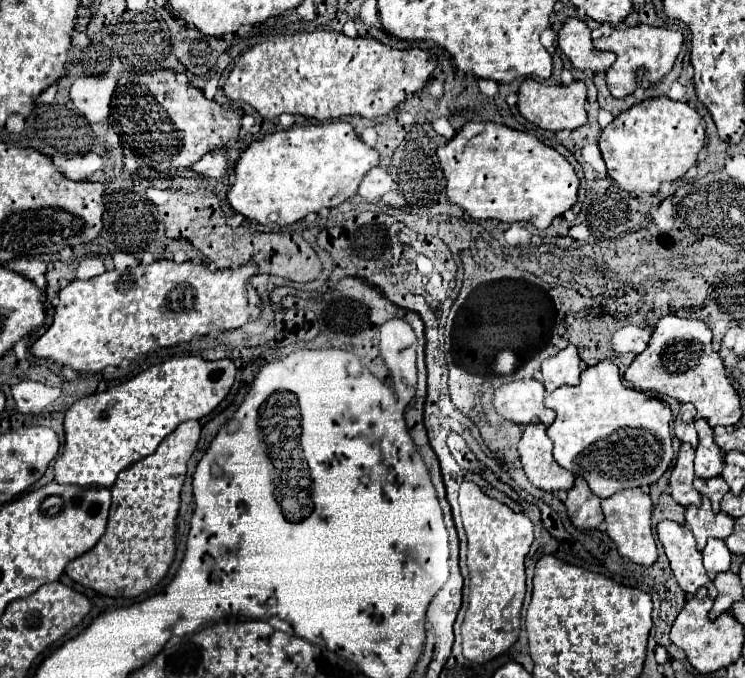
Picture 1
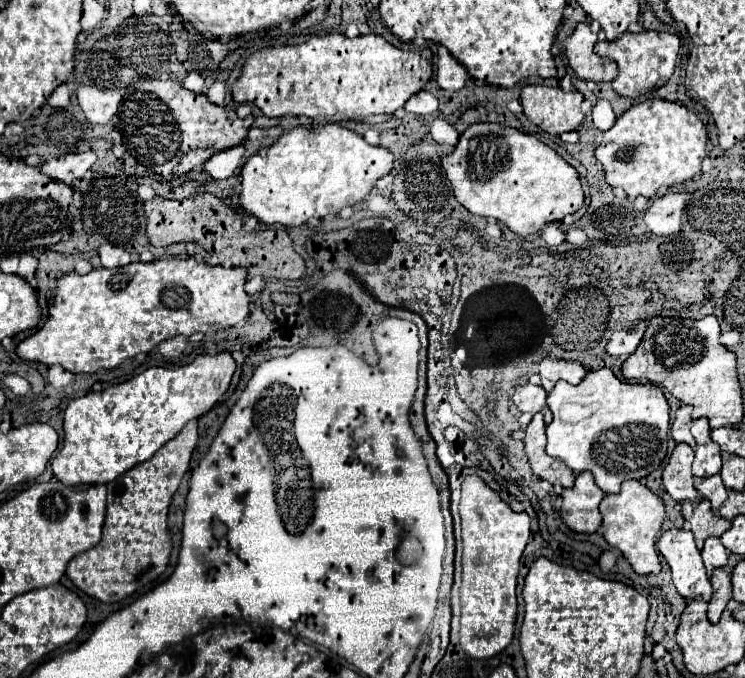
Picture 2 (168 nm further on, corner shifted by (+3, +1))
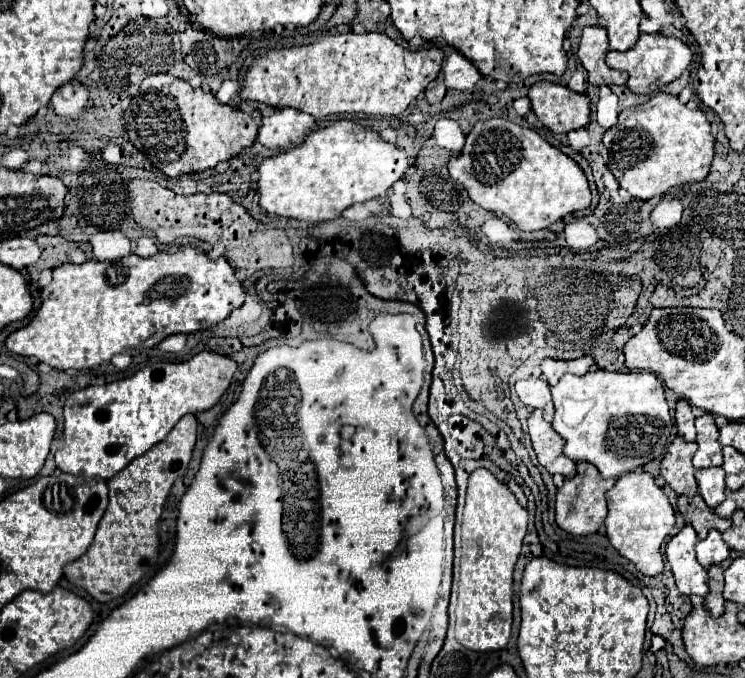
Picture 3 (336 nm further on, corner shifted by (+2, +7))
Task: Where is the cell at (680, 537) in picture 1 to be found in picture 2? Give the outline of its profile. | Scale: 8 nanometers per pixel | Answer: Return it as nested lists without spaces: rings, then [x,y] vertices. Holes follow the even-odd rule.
[[[686,528],[664,530],[658,540],[658,550],[672,570],[676,590],[686,600],[702,596],[706,602],[710,602],[712,586],[706,576],[700,550],[694,544],[692,532]]]

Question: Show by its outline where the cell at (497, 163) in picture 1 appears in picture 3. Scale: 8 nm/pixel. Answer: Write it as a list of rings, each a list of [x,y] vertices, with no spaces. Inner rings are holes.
[[[503,118],[473,126],[461,156],[451,158],[449,174],[465,186],[475,204],[489,212],[505,214],[525,232],[543,230],[591,204],[587,178],[575,160],[553,148],[535,130]]]

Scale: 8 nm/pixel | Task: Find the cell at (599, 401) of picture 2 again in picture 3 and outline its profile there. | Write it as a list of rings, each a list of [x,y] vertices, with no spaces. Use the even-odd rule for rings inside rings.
[[[591,370],[585,376],[565,374],[557,386],[551,388],[555,418],[553,428],[565,440],[565,456],[579,462],[591,462],[599,468],[603,478],[617,478],[633,468],[645,466],[657,456],[663,456],[671,436],[671,416],[665,400],[665,392],[661,382],[651,372],[607,372],[607,370]]]

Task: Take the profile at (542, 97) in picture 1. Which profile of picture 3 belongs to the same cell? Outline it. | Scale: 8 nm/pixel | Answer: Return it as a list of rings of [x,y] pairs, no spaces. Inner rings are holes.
[[[539,82],[531,86],[529,100],[535,116],[557,134],[585,128],[591,118],[591,102],[585,94],[577,94],[567,86]]]

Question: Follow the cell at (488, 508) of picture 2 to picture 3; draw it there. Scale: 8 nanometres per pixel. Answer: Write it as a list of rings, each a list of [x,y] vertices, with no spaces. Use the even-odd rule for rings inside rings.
[[[477,468],[469,476],[467,502],[463,510],[463,552],[460,560],[459,604],[457,604],[457,642],[475,652],[491,652],[507,646],[513,622],[513,568],[521,552],[523,538],[527,534],[527,510],[519,506],[513,492],[501,484],[489,470]]]

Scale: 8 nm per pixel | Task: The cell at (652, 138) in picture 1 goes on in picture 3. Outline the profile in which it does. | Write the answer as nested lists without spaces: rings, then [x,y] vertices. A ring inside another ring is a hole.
[[[663,92],[645,104],[623,110],[619,122],[605,132],[603,144],[609,152],[611,174],[637,200],[665,196],[673,186],[705,180],[715,154],[711,124],[705,114],[699,108],[687,108],[677,96]]]

